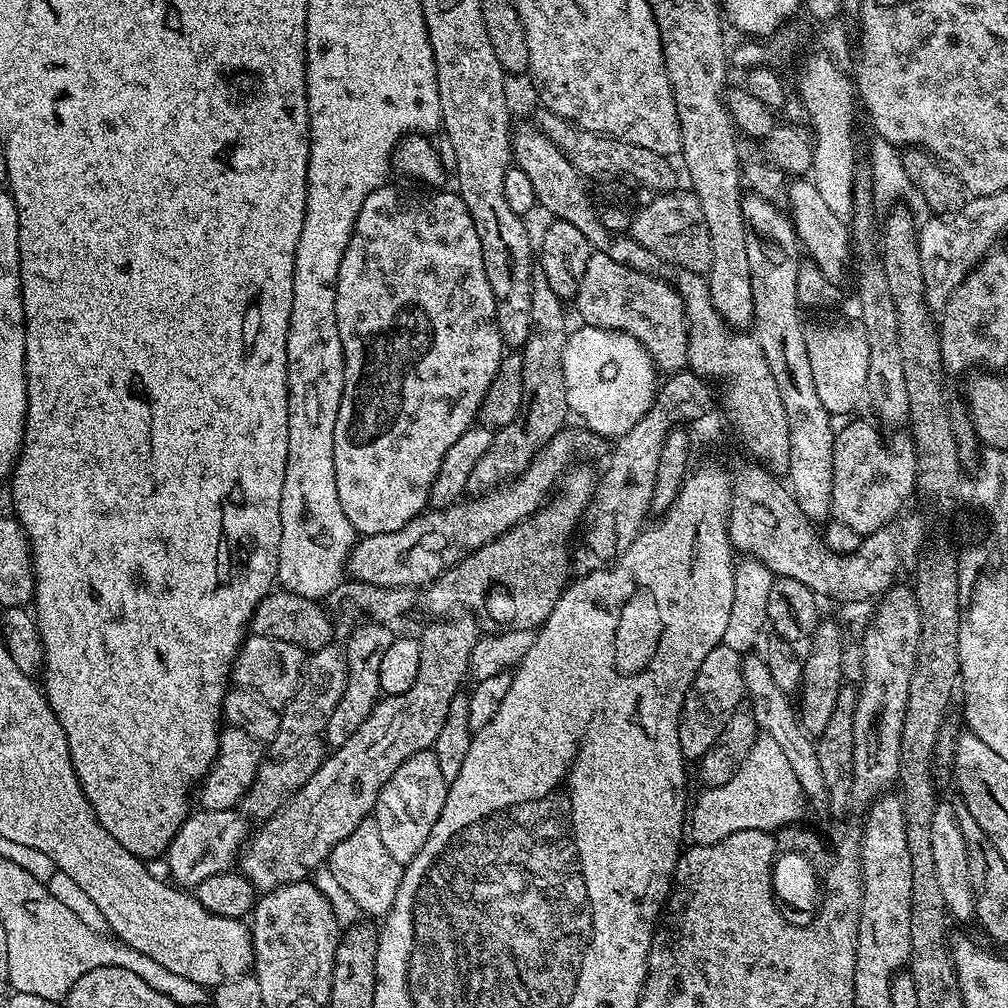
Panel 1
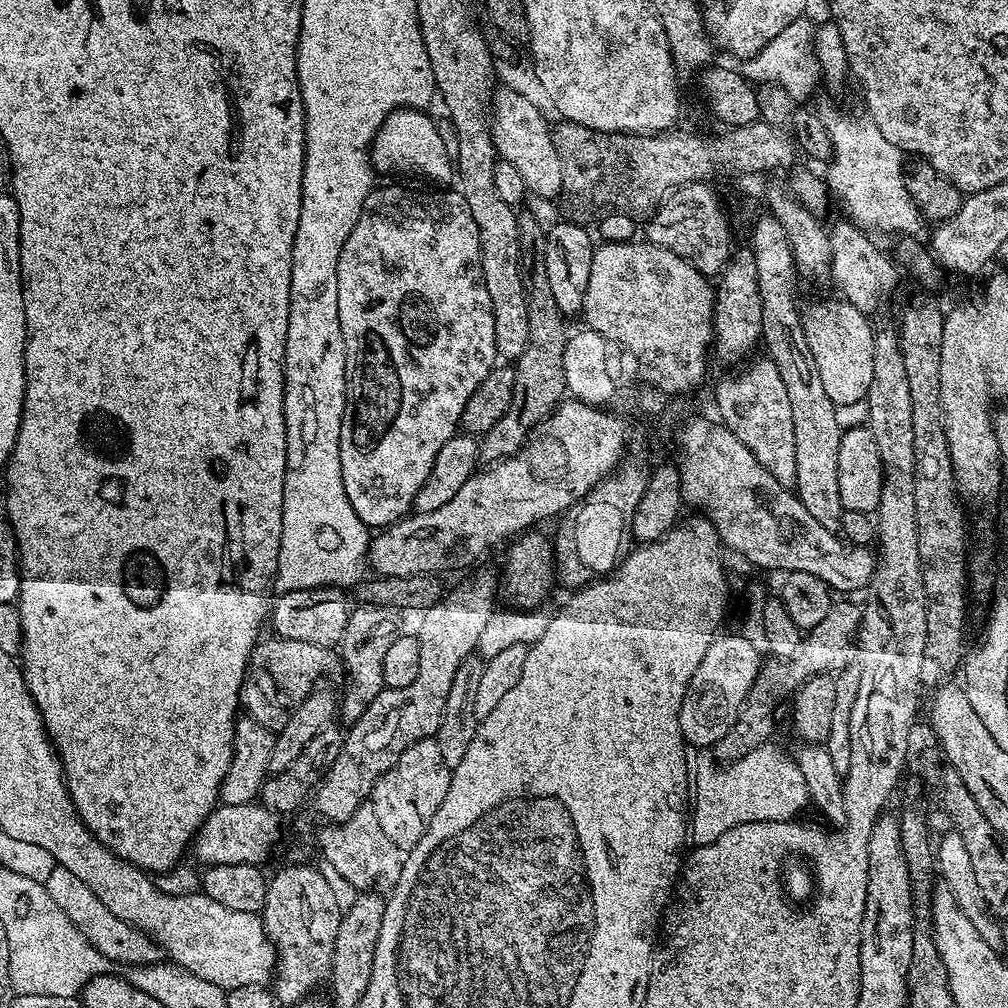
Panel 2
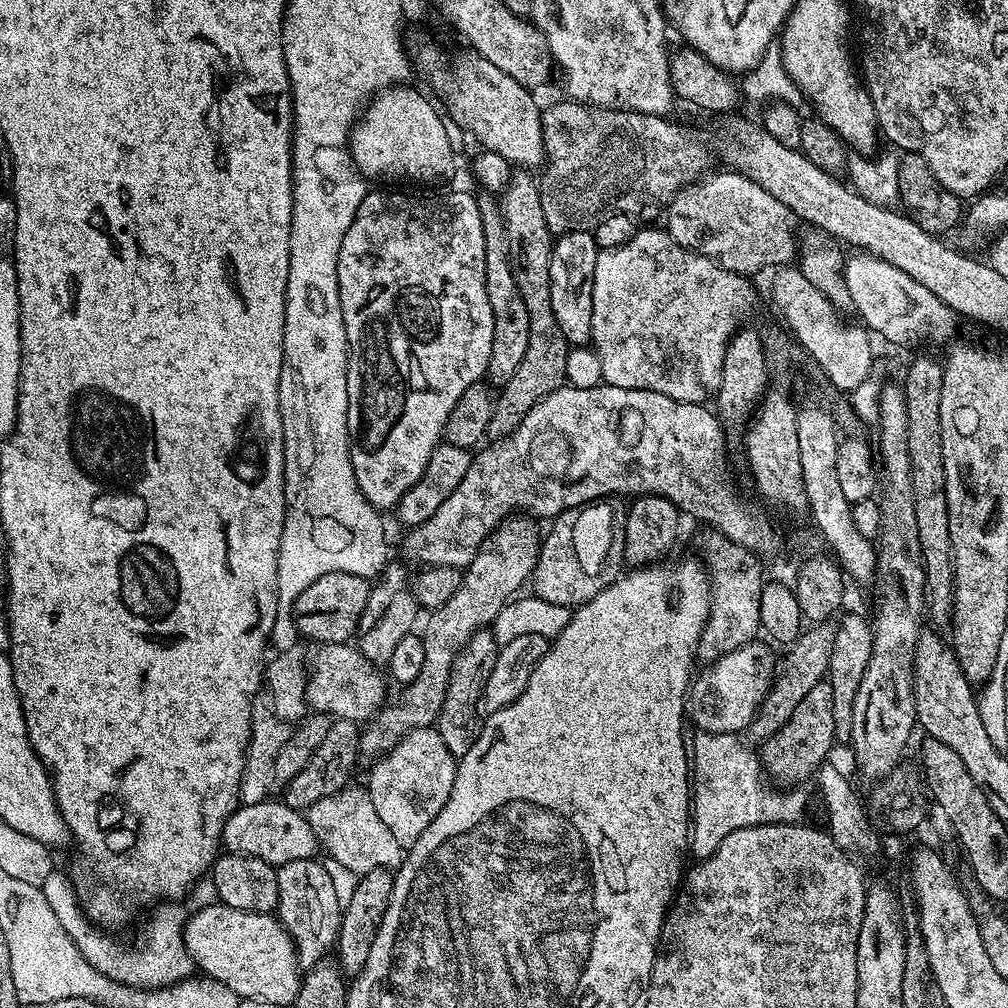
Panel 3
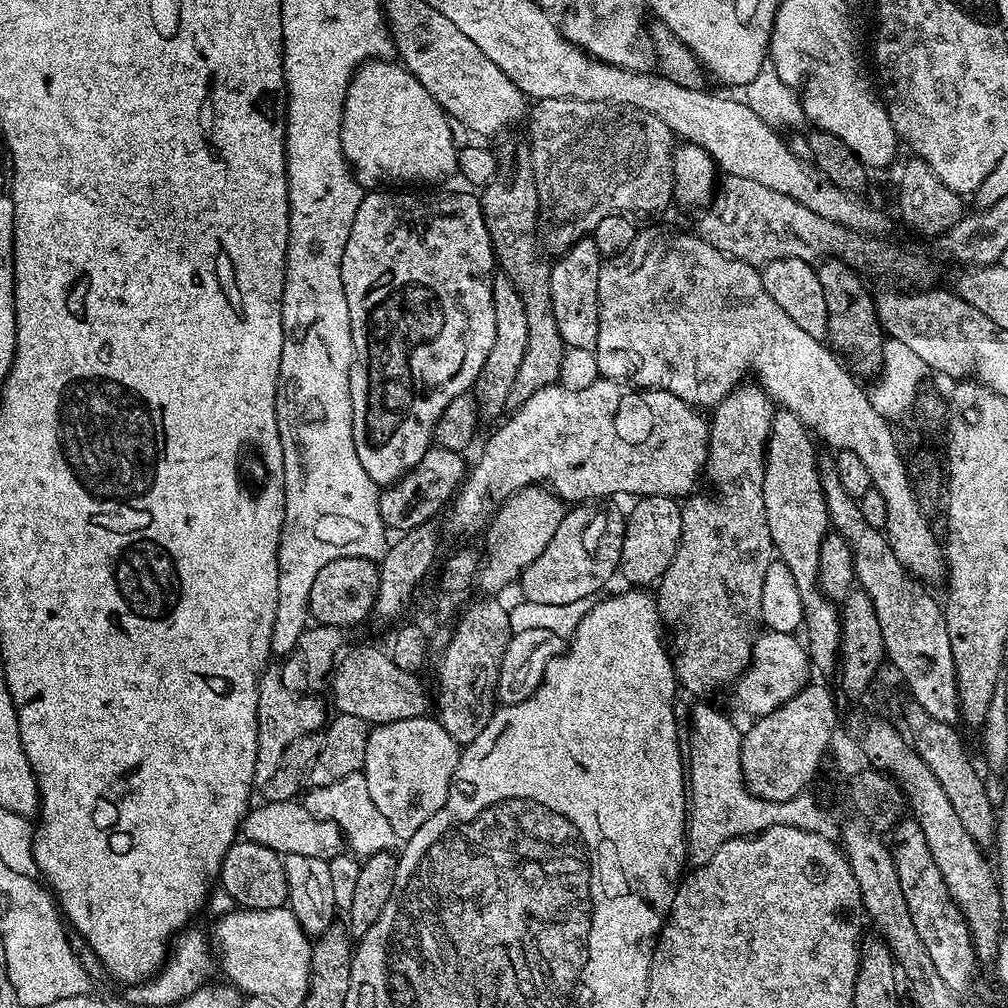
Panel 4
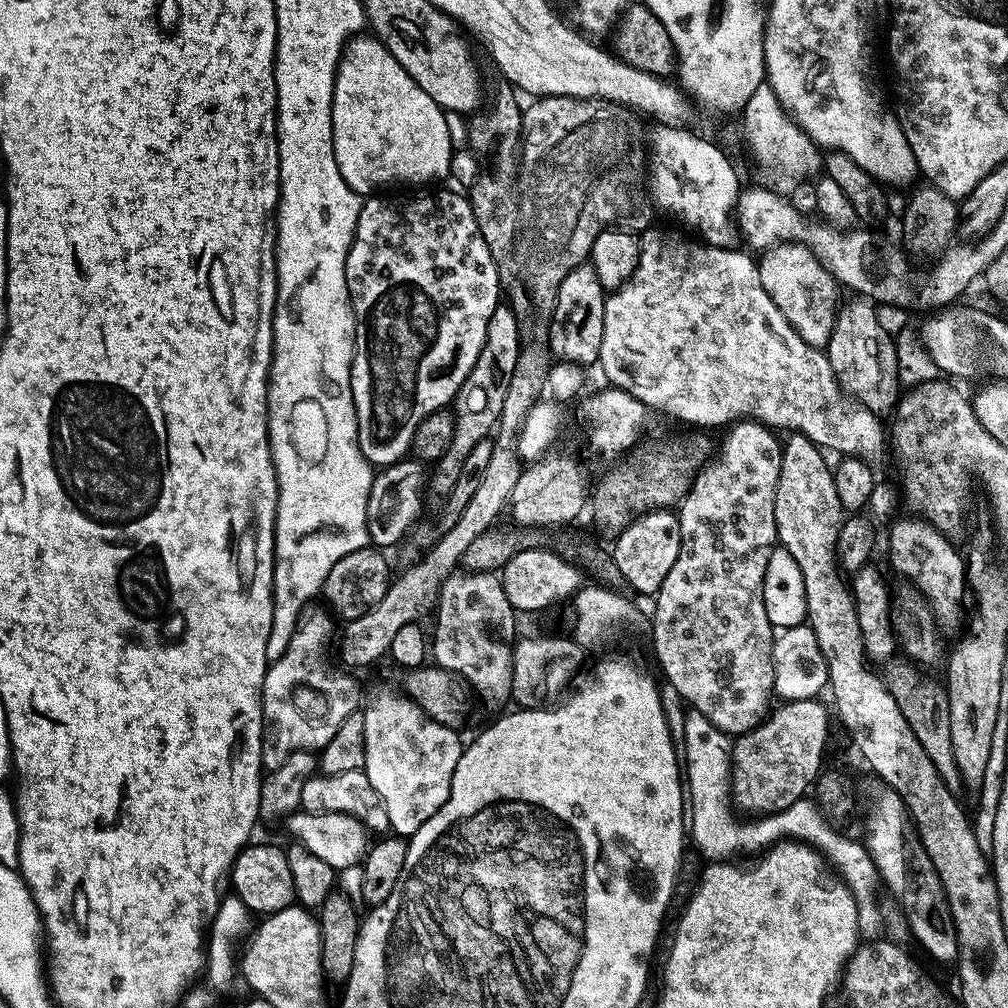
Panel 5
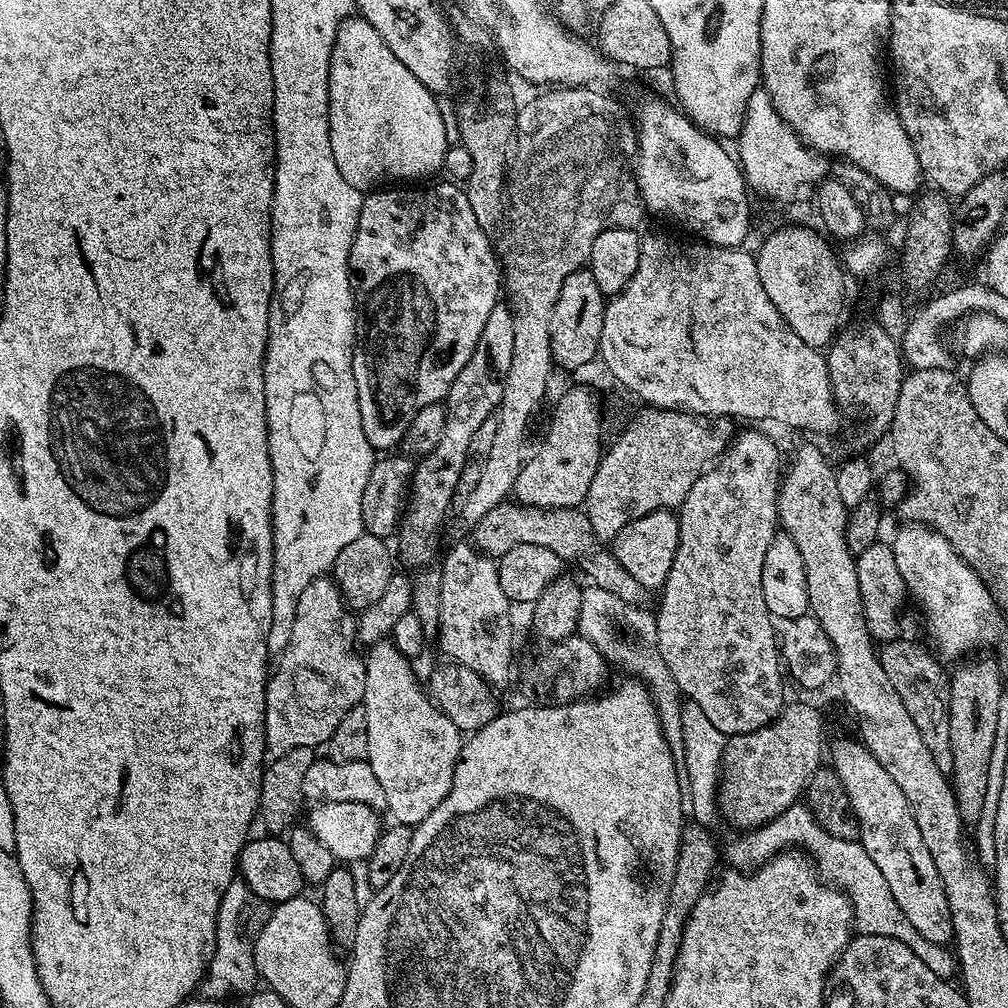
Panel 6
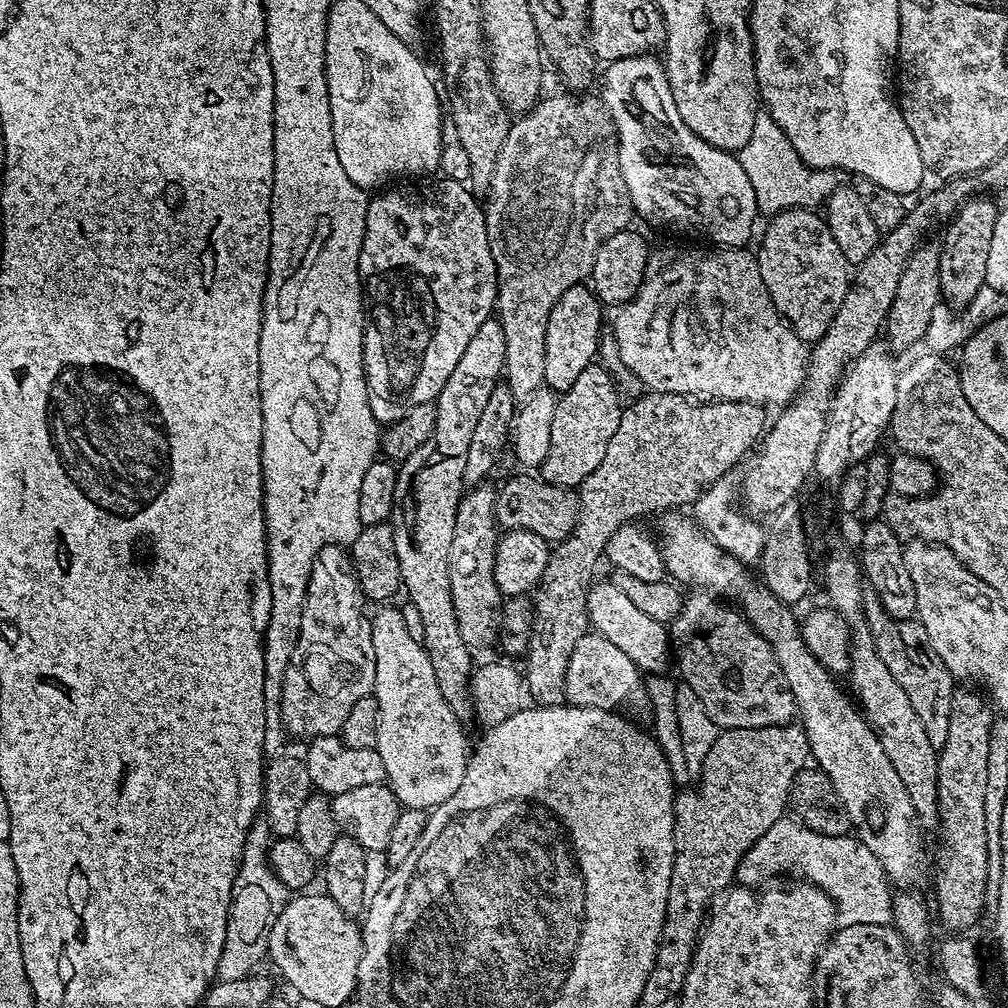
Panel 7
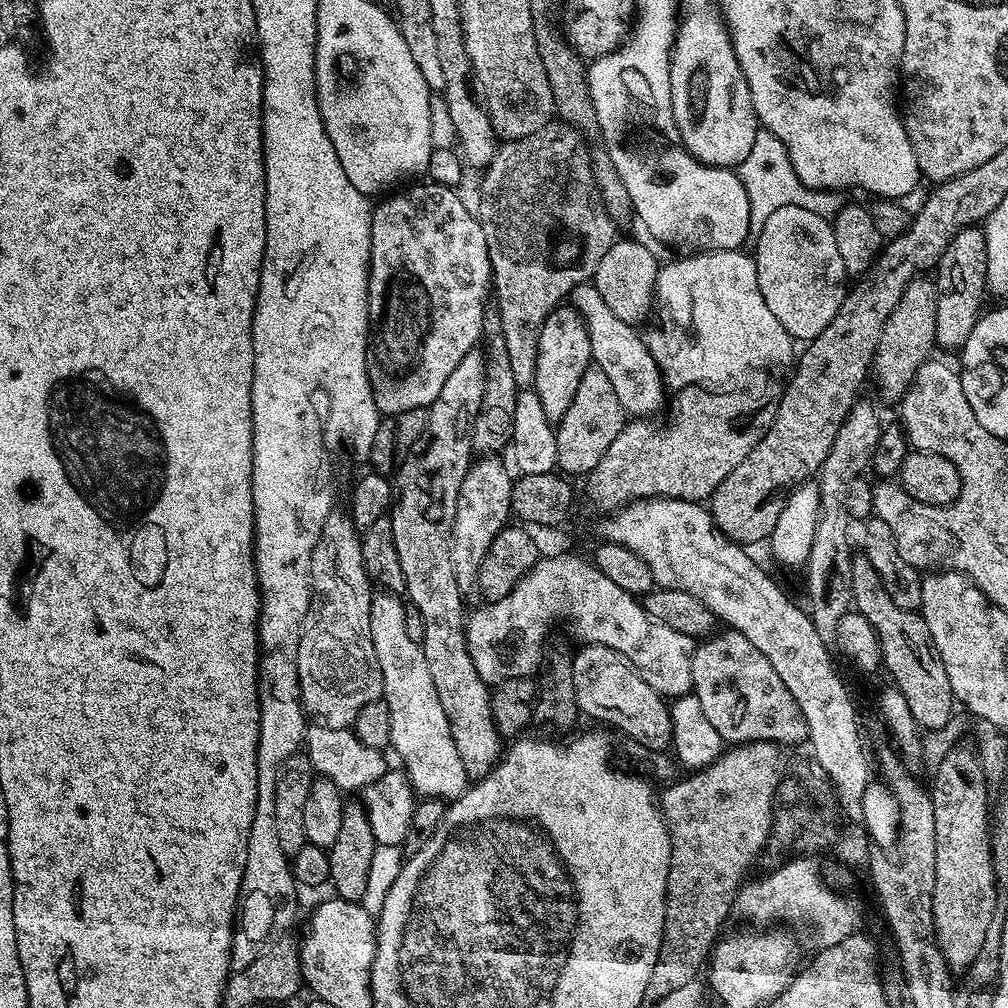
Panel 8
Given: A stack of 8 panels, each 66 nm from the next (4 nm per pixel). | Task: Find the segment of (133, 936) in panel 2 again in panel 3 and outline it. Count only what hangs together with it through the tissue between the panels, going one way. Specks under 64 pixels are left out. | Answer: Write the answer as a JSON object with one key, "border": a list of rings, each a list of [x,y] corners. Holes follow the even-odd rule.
{"border":[[[54,868],[46,881],[42,883],[41,888],[46,902],[52,907],[58,922],[70,936],[70,940],[78,947],[78,952],[82,954],[86,962],[90,963],[90,966],[110,978],[115,984],[151,990],[176,984],[191,976],[194,962],[185,946],[184,929],[194,911],[192,906],[188,907],[180,900],[157,903],[153,907],[155,913],[144,932],[142,942],[126,948],[124,943],[116,940],[88,920],[82,900],[79,900],[71,880],[60,872],[60,869]]]}

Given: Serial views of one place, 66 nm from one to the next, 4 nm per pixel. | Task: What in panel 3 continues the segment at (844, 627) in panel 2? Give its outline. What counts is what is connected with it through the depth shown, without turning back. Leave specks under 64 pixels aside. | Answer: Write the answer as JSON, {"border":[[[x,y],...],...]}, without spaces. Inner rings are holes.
{"border":[[[833,621],[815,623],[810,630],[805,629],[799,639],[793,641],[784,662],[781,661],[774,679],[765,693],[763,701],[757,705],[757,712],[752,723],[746,729],[755,742],[763,742],[773,736],[777,730],[789,721],[798,703],[827,675],[830,654],[833,653],[834,636],[837,625]]]}

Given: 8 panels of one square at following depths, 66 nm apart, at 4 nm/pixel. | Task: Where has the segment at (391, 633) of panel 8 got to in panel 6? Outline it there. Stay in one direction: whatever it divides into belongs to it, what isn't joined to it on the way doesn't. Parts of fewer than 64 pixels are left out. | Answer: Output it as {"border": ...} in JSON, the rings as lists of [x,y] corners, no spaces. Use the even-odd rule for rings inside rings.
{"border":[[[391,639],[377,641],[367,649],[364,661],[364,699],[366,710],[366,742],[368,743],[368,765],[382,786],[384,804],[395,823],[415,826],[420,824],[446,798],[452,785],[454,770],[460,760],[462,733],[459,728],[442,714],[432,703],[431,696],[416,681],[416,672],[412,669],[413,661],[401,654],[392,644]]]}

